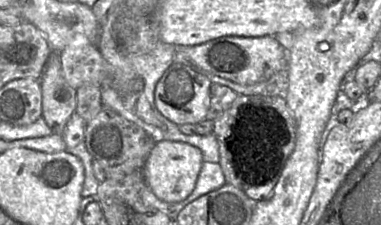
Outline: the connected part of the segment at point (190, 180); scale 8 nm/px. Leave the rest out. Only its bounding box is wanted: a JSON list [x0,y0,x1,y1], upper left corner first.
[143,141,204,203]

